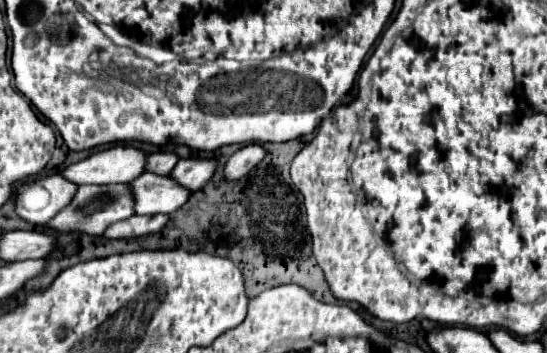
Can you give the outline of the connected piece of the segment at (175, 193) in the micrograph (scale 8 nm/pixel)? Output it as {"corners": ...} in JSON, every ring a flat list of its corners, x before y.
{"corners":[[150,171,134,179,130,185,136,197,136,215,170,215,188,203,192,195,186,187,178,187,170,175,152,175]]}

